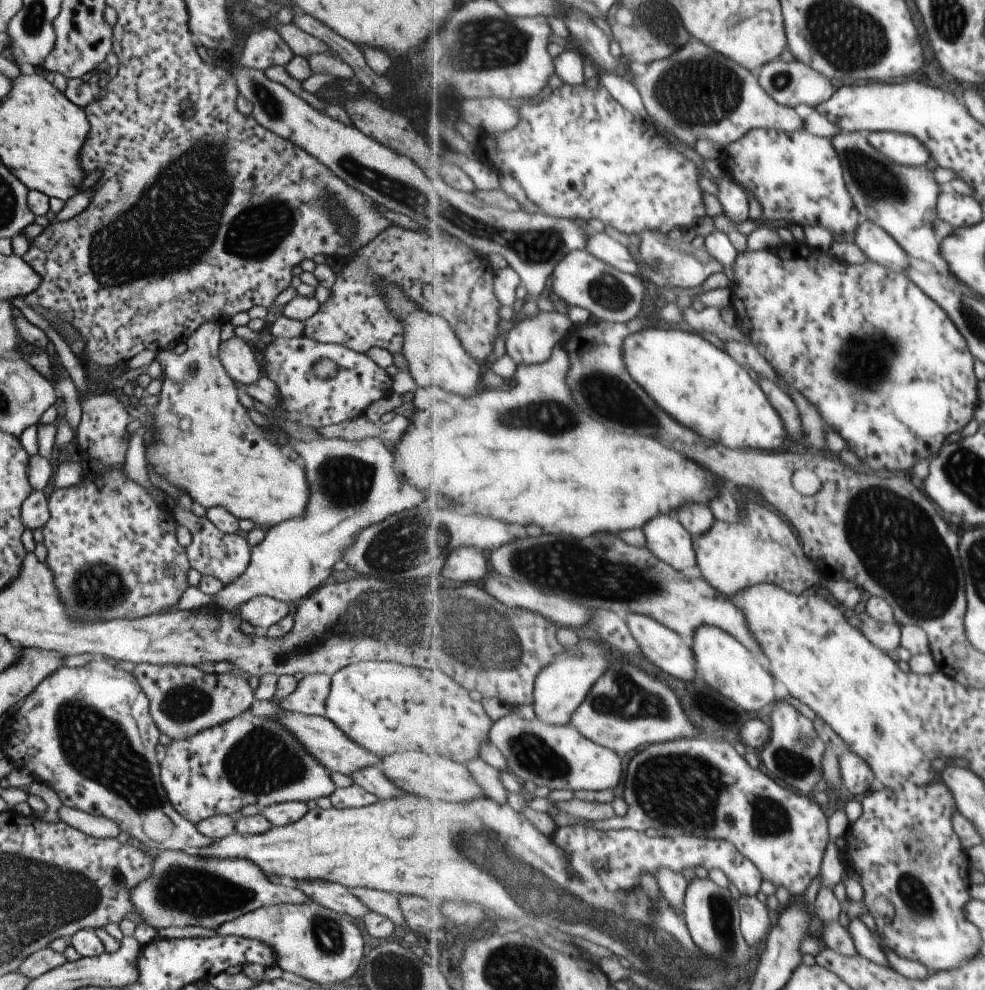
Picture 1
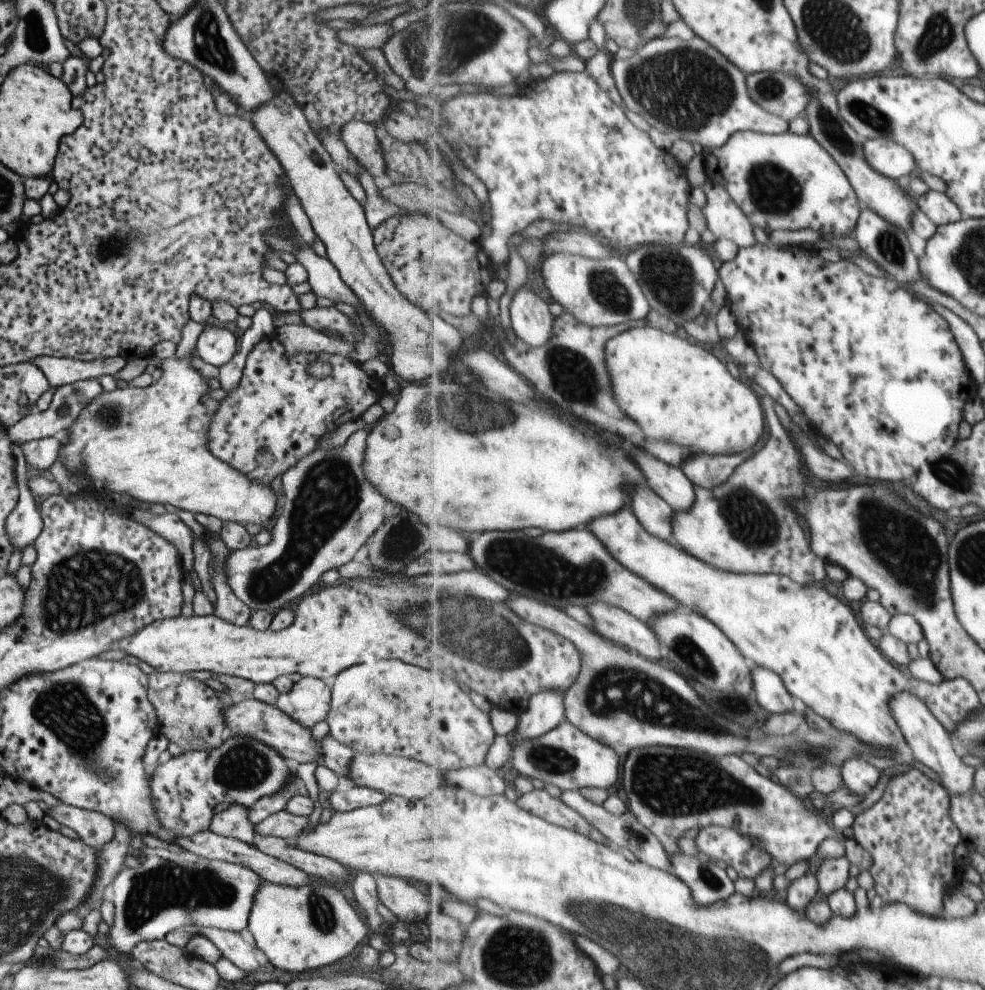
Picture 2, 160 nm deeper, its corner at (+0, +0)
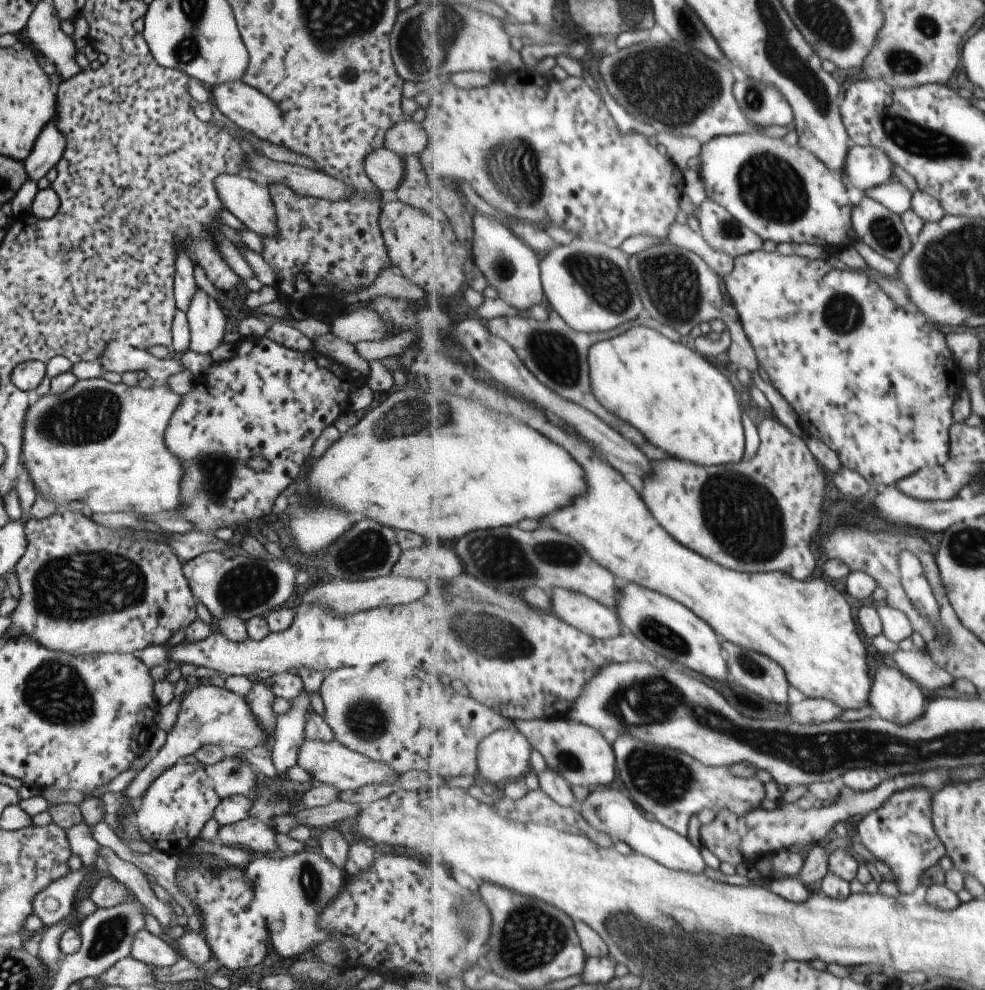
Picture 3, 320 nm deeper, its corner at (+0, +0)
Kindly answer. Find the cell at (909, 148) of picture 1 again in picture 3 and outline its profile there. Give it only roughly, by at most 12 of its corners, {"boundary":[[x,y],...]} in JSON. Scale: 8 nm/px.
{"boundary":[[853,145],[848,187],[889,183],[896,166],[883,150]]}

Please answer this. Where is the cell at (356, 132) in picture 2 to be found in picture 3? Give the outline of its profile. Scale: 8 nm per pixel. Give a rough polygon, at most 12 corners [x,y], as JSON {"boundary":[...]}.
{"boundary":[[382,147],[366,156],[364,171],[381,193],[404,179],[404,160]]}

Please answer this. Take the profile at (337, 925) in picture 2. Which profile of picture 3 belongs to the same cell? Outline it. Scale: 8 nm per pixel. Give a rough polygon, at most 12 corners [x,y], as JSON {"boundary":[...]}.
{"boundary":[[308,849],[245,866],[283,958],[329,938],[345,873]]}

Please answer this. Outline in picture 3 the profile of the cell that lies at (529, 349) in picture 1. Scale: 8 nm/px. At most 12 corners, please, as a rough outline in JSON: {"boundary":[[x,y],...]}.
{"boundary":[[475,216],[473,262],[505,302],[545,298],[539,255]]}

